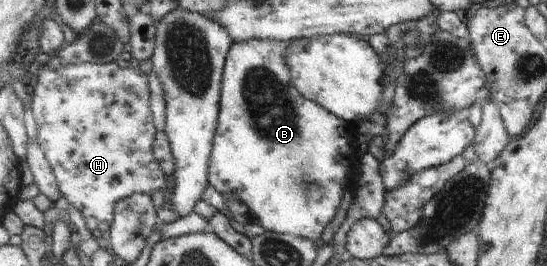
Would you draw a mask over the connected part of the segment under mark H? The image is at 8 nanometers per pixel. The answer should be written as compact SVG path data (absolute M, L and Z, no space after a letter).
M59 56L55 57L42 57L34 67L37 73L37 81L34 86L30 89L29 104L37 123L37 144L40 146L44 156L50 166L52 166L52 172L56 176L58 186L62 195L70 204L72 204L84 217L96 218L99 222L106 222L110 228L114 224L114 212L116 212L116 204L124 198L129 198L134 194L154 194L158 190L162 190L164 193L168 193L170 188L171 179L163 172L160 168L160 164L155 158L155 137L156 137L156 126L154 126L154 120L152 120L152 110L150 110L150 86L148 86L148 76L141 72L138 67L132 68L120 68L116 62L109 64L93 64L93 63L82 63L82 64L64 64L60 60Z

